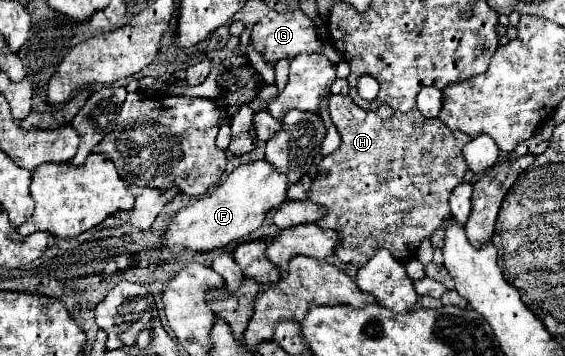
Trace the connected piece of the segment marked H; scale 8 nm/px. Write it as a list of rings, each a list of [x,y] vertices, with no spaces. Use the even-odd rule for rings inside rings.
[[[330,95],[330,119],[336,125],[342,145],[332,155],[324,157],[318,165],[318,173],[308,191],[308,199],[326,207],[326,217],[318,219],[320,227],[328,227],[340,235],[336,255],[344,263],[362,267],[374,249],[388,249],[394,259],[404,261],[414,257],[422,239],[430,237],[434,229],[450,215],[448,197],[452,189],[464,181],[466,163],[462,147],[470,141],[468,135],[448,129],[440,119],[426,119],[418,109],[406,113],[396,111],[392,119],[380,121],[374,111],[360,109],[350,95]]]

